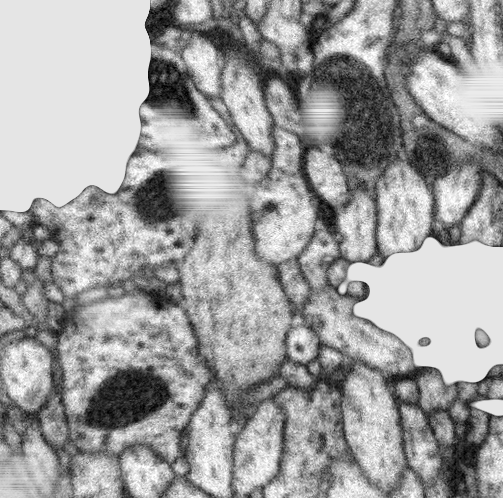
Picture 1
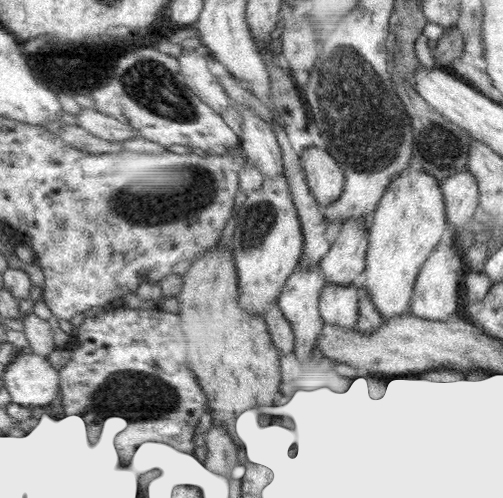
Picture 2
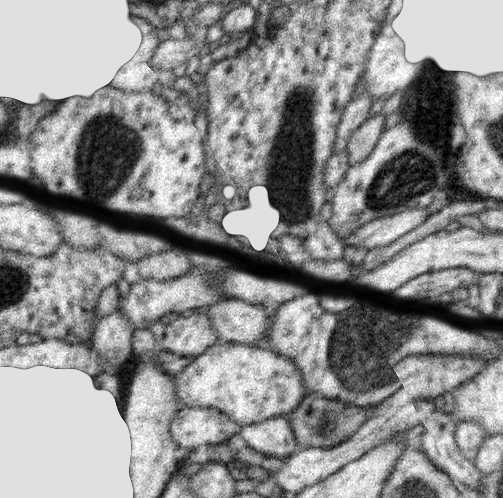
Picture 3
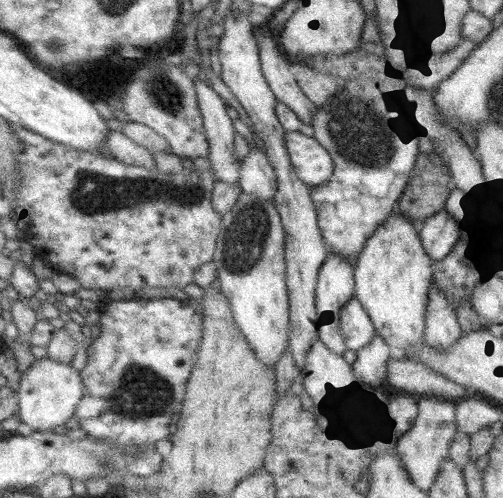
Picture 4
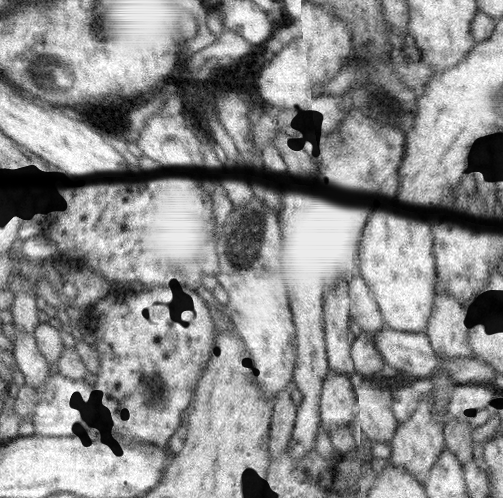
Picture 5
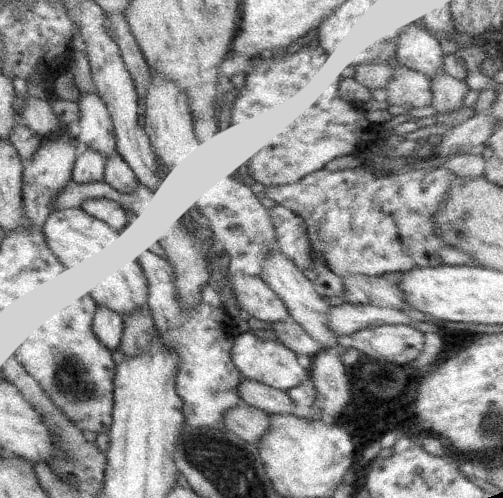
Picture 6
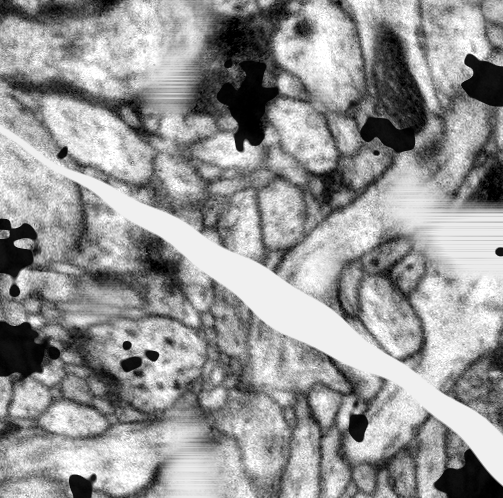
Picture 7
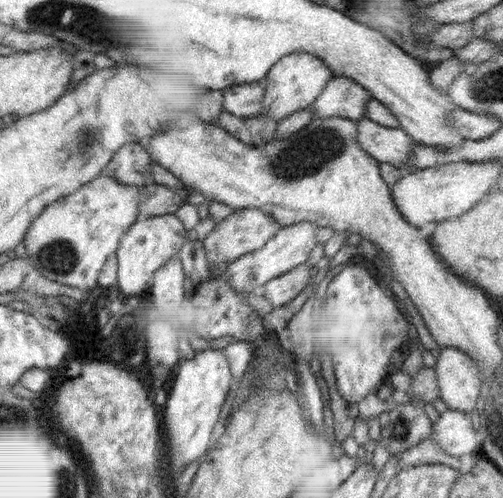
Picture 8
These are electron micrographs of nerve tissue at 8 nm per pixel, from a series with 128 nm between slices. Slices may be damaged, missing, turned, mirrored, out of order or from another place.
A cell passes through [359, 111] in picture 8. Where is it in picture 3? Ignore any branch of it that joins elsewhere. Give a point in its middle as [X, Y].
[189, 336]

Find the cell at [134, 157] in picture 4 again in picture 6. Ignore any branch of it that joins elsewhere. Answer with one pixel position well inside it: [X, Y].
[378, 291]

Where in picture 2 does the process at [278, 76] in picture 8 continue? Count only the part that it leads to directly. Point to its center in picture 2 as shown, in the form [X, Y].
[409, 219]

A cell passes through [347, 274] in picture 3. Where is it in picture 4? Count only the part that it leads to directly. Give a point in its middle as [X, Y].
[259, 178]

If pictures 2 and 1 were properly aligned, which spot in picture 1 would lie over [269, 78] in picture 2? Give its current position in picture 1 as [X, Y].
[267, 85]

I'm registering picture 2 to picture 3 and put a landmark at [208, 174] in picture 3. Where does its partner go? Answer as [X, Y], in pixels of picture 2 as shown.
[144, 304]

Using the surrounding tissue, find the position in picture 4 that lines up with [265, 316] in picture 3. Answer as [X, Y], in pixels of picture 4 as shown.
[333, 240]

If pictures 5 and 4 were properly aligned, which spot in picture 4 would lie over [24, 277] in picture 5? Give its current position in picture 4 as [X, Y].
[21, 277]

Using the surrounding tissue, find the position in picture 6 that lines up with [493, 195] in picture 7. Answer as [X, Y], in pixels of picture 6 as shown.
[85, 412]

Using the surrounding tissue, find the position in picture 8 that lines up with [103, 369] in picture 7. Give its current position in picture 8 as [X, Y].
[384, 369]

